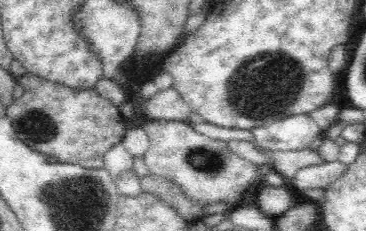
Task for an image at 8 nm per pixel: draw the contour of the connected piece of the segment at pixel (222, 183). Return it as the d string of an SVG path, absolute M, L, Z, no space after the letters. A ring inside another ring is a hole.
M141 119L136 121L135 125L141 126L147 136L149 136L149 147L145 150L143 155L144 163L148 174L153 173L159 175L163 179L175 181L177 185L184 191L184 194L192 201L198 201L203 205L209 205L215 202L223 202L224 211L233 211L233 209L241 205L241 198L248 194L248 197L253 197L253 191L257 191L261 185L258 183L258 165L241 158L234 152L227 148L227 141L217 141L197 133L192 127L186 123L173 120L159 120L159 119ZM191 157L199 157L199 163L193 163Z

